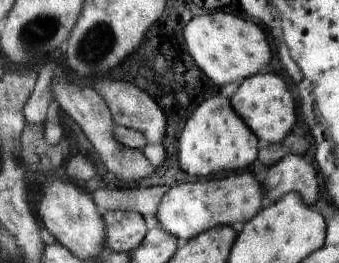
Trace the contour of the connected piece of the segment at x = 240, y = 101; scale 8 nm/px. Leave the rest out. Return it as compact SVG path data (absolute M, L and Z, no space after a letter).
M254 74L239 83L237 91L229 98L234 111L255 133L258 140L275 144L281 142L297 122L295 98L277 74Z

